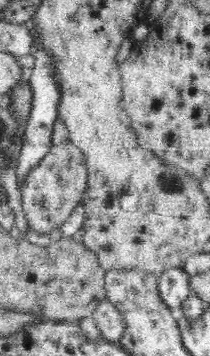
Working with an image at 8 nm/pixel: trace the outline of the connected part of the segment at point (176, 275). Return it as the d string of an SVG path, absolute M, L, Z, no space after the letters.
M169 269L157 279L159 295L176 319L183 314L182 306L192 293L188 276L183 269Z

